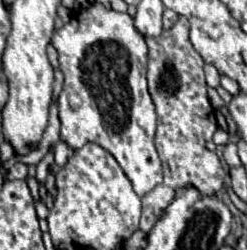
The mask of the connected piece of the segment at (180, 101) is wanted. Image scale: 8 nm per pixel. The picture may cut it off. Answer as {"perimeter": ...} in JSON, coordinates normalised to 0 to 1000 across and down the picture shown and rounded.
{"perimeter":[[[725,68],[725,84],[660,124],[644,148],[587,148],[603,188],[603,260],[595,260],[595,324],[603,372],[628,404],[636,436],[636,532],[628,532],[628,588],[644,604],[668,716],[595,772],[579,804],[571,900],[579,932],[611,924],[611,900],[644,876],[644,852],[692,812],[717,748],[789,740],[814,772],[870,780],[903,748],[911,684],[895,668],[887,628],[830,588],[830,572],[862,548],[879,516],[870,452],[838,388],[830,292],[822,292],[822,236],[781,196],[765,164],[765,84]]]}

